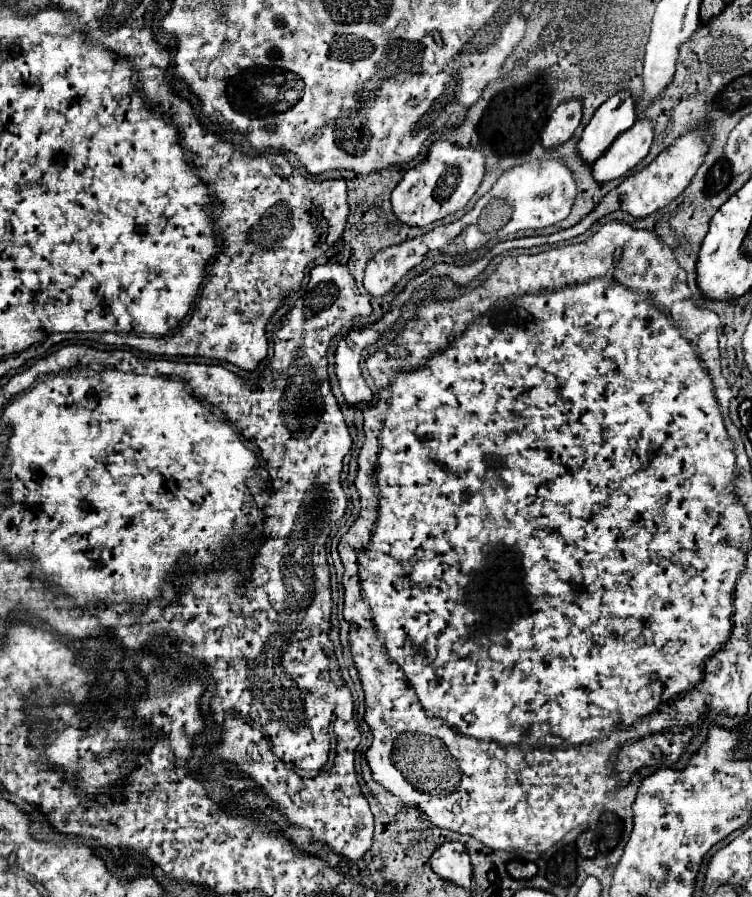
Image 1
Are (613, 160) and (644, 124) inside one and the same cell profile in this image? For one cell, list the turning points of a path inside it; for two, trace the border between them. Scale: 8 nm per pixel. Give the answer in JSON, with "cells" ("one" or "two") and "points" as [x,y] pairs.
{"cells":"one","points":[[630,142]]}

